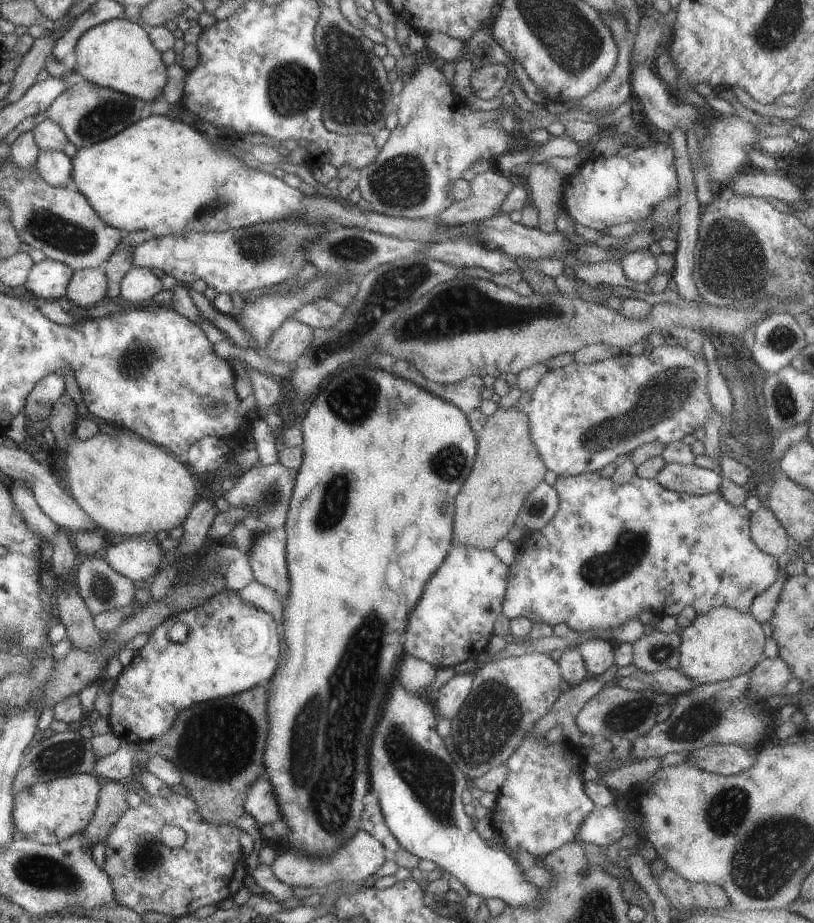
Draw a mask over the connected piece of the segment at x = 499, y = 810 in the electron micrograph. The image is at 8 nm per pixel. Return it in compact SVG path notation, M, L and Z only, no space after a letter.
M528 730L520 742L520 746L504 762L508 774L500 790L498 790L496 807L491 811L494 830L501 838L501 846L507 851L513 846L526 848L533 856L545 856L566 842L574 841L580 822L595 808L594 802L585 792L583 771L588 762L582 748L576 748L560 738L556 742L546 742L545 734L534 735Z

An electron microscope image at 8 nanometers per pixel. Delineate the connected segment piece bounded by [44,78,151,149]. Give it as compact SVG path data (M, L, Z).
M78 78L44 110L46 119L56 122L77 149L88 148L119 134L128 126L148 117L150 112L149 103Z

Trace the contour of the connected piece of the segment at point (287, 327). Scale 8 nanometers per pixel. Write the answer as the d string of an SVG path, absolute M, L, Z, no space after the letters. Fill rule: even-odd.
M292 318L280 324L272 338L268 338L264 355L276 362L297 362L312 342L314 329Z

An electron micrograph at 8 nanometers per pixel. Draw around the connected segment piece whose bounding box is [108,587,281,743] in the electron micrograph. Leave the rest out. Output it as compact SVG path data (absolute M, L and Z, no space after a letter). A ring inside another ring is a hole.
M227 587L203 604L166 618L151 632L148 642L135 652L130 666L124 667L115 680L114 689L109 694L112 699L112 710L108 717L111 733L121 740L135 743L153 740L170 730L174 718L184 708L235 696L254 686L266 684L276 673L280 641L277 624L272 615L252 604L246 604L238 592ZM175 623L188 627L188 636L184 642L172 642L169 638L169 631Z

